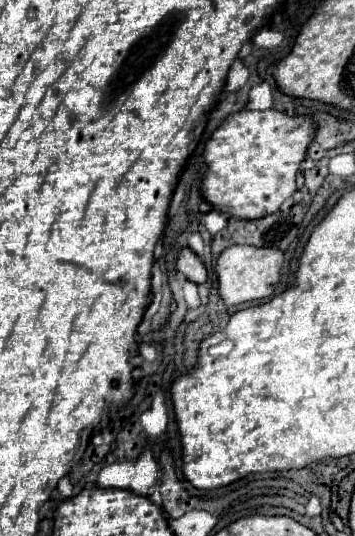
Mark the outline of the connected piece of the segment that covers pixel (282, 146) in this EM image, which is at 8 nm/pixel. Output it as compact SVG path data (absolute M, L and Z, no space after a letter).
M243 109L239 113L231 113L213 131L203 151L203 161L207 165L207 171L203 175L201 193L205 201L209 201L215 209L221 209L221 213L229 213L237 219L261 219L263 215L271 215L279 211L281 203L297 191L295 177L301 165L301 159L305 159L307 145L311 143L313 133L315 133L315 125L311 119L291 117L275 109L267 109L267 111Z

